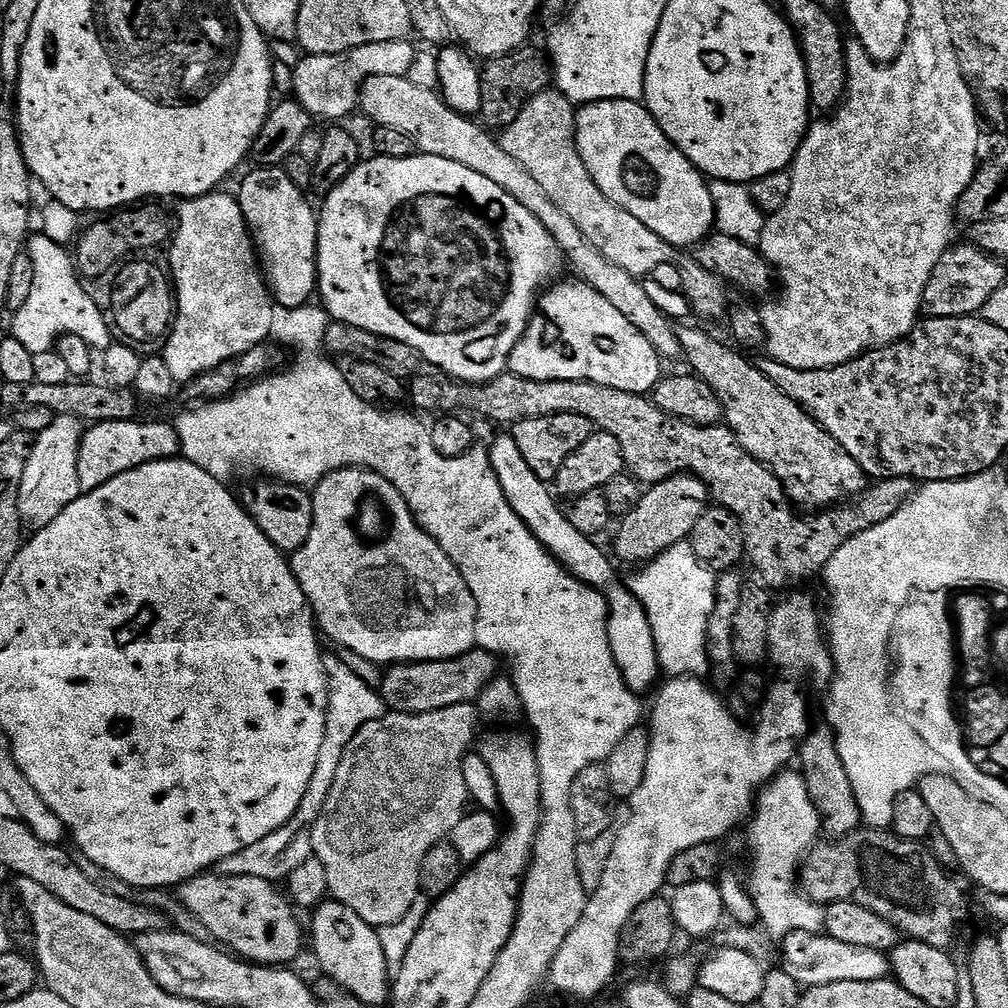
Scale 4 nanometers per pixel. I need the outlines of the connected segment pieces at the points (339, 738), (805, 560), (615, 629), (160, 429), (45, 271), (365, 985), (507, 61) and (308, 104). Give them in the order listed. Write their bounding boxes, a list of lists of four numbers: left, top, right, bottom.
[[218,655,386,882],[410,371,917,589],[488,432,662,695],[78,419,181,493],[13,234,114,355],[310,899,390,1006],[479,46,553,130],[295,38,418,122]]

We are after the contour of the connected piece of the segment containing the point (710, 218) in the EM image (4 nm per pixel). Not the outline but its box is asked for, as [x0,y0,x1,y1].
[576,100,716,249]

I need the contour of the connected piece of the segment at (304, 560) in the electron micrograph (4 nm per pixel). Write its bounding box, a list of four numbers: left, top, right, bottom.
[290,468,478,666]

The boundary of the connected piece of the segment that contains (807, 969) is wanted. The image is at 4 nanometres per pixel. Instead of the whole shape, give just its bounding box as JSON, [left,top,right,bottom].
[782,930,890,989]

